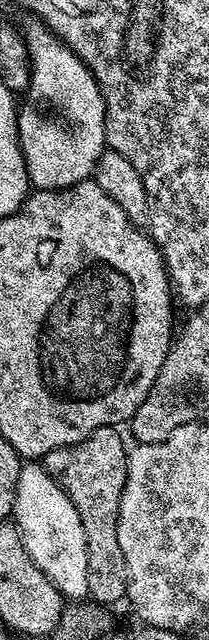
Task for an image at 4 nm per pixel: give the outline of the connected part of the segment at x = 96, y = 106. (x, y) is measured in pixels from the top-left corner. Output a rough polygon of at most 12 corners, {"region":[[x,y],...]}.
{"region":[[43,21],[22,32],[32,78],[18,109],[37,190],[89,180],[104,96]]}

